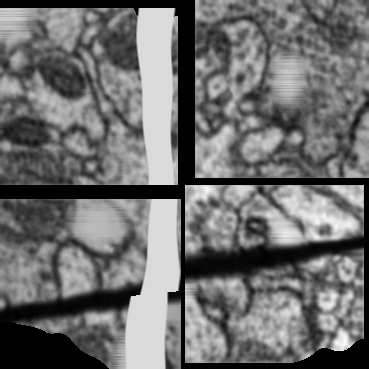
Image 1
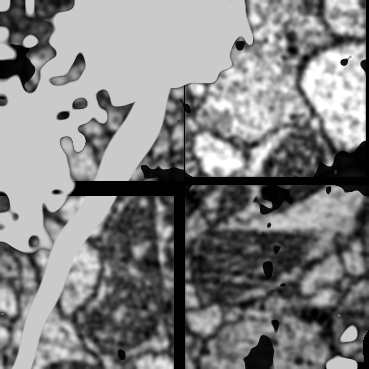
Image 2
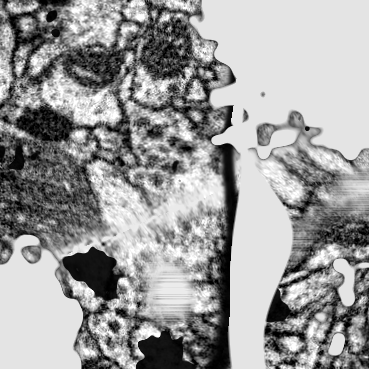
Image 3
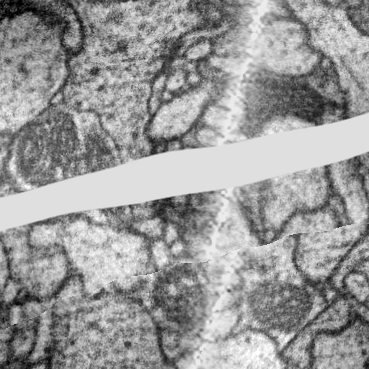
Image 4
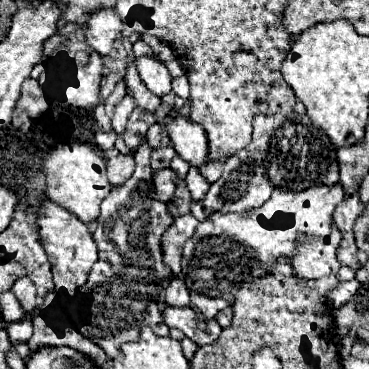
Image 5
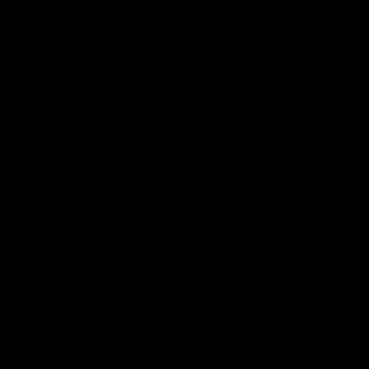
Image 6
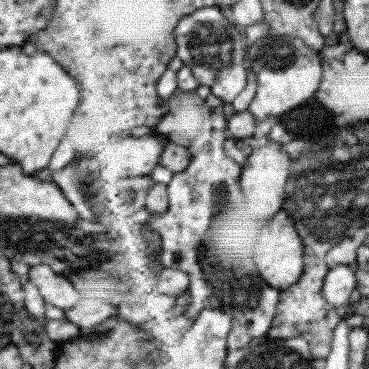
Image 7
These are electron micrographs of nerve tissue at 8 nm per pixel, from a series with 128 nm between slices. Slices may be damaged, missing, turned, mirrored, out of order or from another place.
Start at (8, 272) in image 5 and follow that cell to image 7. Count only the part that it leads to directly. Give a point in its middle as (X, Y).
(367, 282)

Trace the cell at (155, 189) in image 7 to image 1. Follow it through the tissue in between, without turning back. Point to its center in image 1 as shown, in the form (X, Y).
(239, 190)

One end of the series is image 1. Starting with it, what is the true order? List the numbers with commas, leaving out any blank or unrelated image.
1, 3, 7, 2, 5, 4

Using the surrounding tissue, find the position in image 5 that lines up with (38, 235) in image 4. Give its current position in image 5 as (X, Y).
(317, 205)

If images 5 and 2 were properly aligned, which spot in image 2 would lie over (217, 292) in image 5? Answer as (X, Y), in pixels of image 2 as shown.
(220, 294)

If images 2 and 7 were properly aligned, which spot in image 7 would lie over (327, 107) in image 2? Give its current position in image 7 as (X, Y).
(56, 115)

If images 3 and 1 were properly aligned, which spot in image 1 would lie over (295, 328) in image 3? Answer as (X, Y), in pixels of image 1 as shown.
(307, 278)

